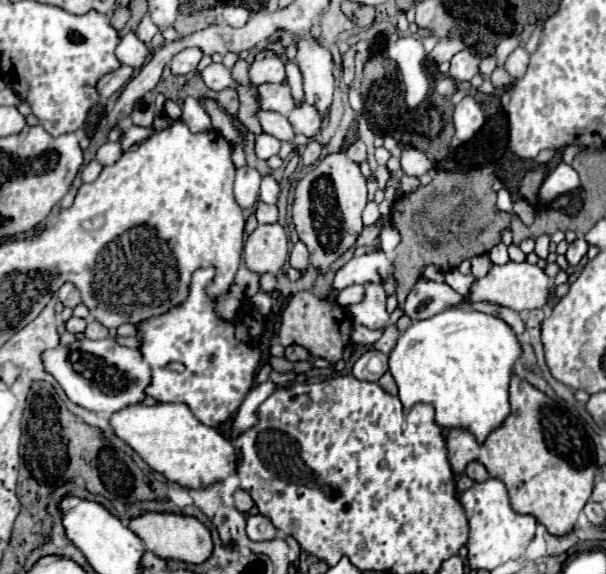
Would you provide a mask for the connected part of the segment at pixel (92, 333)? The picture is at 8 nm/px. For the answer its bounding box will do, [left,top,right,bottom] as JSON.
[85,321,109,339]

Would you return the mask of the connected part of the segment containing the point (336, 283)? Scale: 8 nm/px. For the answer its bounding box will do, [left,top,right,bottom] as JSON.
[333,251,395,295]

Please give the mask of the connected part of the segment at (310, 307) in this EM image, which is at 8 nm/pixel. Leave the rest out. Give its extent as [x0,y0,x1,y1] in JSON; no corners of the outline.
[279,293,353,363]

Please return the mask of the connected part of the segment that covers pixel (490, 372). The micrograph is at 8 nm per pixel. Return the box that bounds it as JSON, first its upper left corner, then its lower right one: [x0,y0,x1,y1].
[389,309,521,443]

